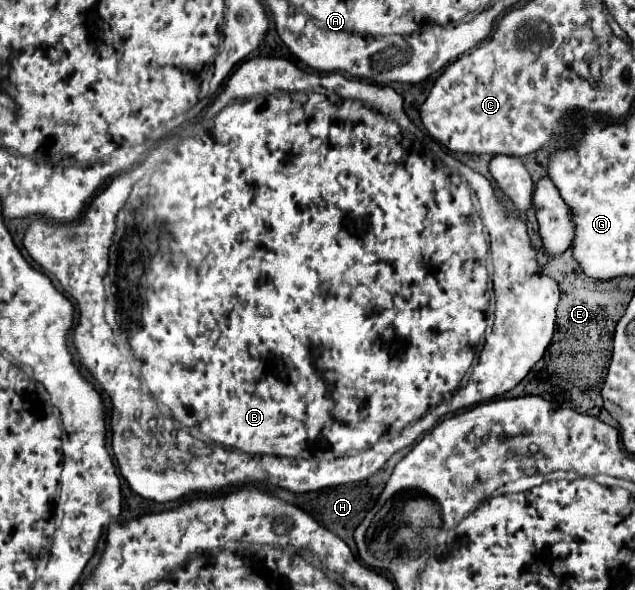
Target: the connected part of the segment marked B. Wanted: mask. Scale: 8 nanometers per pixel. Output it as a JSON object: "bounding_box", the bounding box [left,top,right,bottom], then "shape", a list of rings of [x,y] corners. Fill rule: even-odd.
{"bounding_box":[24,57,560,503],"shape":[[[252,57],[252,59],[248,59],[248,61],[244,61],[244,63],[242,63],[242,65],[240,65],[240,67],[238,67],[238,69],[236,69],[236,71],[234,71],[234,73],[232,73],[232,77],[230,77],[230,79],[228,79],[228,83],[226,83],[226,89],[224,89],[224,91],[222,91],[222,93],[220,93],[220,95],[218,95],[218,97],[216,97],[216,101],[214,101],[214,103],[212,103],[212,105],[210,105],[210,109],[206,109],[206,111],[204,111],[204,115],[202,115],[202,119],[198,119],[198,121],[194,121],[194,123],[190,123],[190,124],[188,124],[188,125],[186,125],[186,126],[185,126],[185,127],[184,127],[184,128],[183,128],[183,129],[182,129],[182,130],[181,130],[181,131],[180,131],[180,133],[179,133],[179,134],[177,134],[177,135],[176,135],[176,136],[174,136],[174,137],[173,137],[173,139],[172,139],[172,141],[173,141],[173,142],[171,142],[171,139],[169,139],[169,140],[167,140],[167,141],[165,141],[165,142],[162,142],[162,143],[161,143],[161,144],[160,144],[160,147],[158,147],[158,148],[155,148],[155,149],[154,149],[154,150],[152,150],[152,151],[151,151],[151,152],[150,152],[150,154],[149,154],[149,155],[148,155],[148,157],[147,157],[147,158],[146,158],[146,160],[145,160],[145,161],[144,161],[144,162],[143,162],[143,163],[142,163],[142,165],[140,165],[140,167],[136,167],[136,169],[132,169],[132,171],[126,171],[126,173],[122,173],[122,175],[118,175],[118,177],[114,177],[114,179],[112,179],[112,183],[110,183],[110,185],[108,185],[108,187],[106,187],[106,189],[104,189],[104,191],[102,191],[102,193],[98,193],[98,195],[96,195],[96,197],[94,197],[94,201],[92,201],[92,203],[90,203],[90,207],[88,207],[88,209],[86,209],[86,213],[84,213],[84,215],[82,215],[82,217],[80,217],[80,219],[78,219],[78,221],[74,221],[74,223],[50,223],[50,221],[42,221],[42,219],[40,219],[40,221],[34,221],[34,223],[32,223],[32,225],[30,225],[30,227],[28,227],[28,231],[26,231],[26,237],[24,237],[24,247],[26,247],[26,251],[28,251],[28,253],[30,253],[30,257],[32,257],[32,259],[34,259],[34,261],[36,261],[36,263],[38,263],[38,265],[40,265],[40,267],[42,267],[42,271],[44,271],[44,273],[50,273],[50,275],[54,275],[54,277],[56,277],[56,279],[58,279],[58,281],[60,281],[60,285],[62,285],[62,289],[64,289],[64,291],[66,291],[66,293],[68,293],[68,295],[70,295],[70,297],[72,297],[72,299],[74,299],[74,301],[76,301],[76,303],[78,303],[78,315],[80,315],[80,317],[78,317],[78,325],[76,325],[76,329],[74,329],[74,345],[76,345],[76,349],[78,349],[78,353],[80,353],[80,357],[82,357],[82,363],[84,363],[84,365],[86,365],[86,367],[88,367],[88,371],[90,371],[90,373],[92,373],[92,375],[94,375],[94,379],[96,379],[96,381],[98,381],[98,383],[100,383],[100,385],[102,385],[102,389],[104,389],[104,393],[106,393],[106,395],[108,395],[108,397],[112,397],[112,399],[114,399],[114,403],[116,403],[116,407],[114,407],[114,413],[112,413],[112,417],[110,417],[110,427],[112,427],[112,451],[114,451],[114,457],[118,457],[118,459],[116,459],[116,461],[118,461],[118,467],[120,467],[120,473],[122,473],[122,477],[124,477],[124,479],[126,479],[126,481],[128,481],[128,483],[130,483],[130,487],[132,487],[132,489],[134,489],[134,491],[136,491],[136,493],[138,493],[138,495],[142,495],[142,497],[144,497],[144,499],[152,499],[152,501],[156,501],[156,503],[168,503],[168,501],[178,501],[178,499],[182,499],[182,497],[188,497],[188,495],[196,495],[196,493],[198,493],[198,495],[212,495],[212,493],[220,493],[220,491],[226,491],[226,489],[238,489],[238,487],[242,487],[242,485],[256,485],[256,483],[264,483],[264,485],[270,485],[270,487],[282,487],[282,489],[288,489],[288,491],[292,491],[292,493],[308,493],[308,491],[318,491],[318,489],[324,489],[324,488],[325,488],[325,487],[332,487],[332,485],[344,485],[344,483],[354,483],[354,481],[362,481],[362,479],[368,479],[368,477],[370,477],[370,475],[374,475],[374,473],[376,473],[376,471],[378,471],[378,469],[380,469],[380,467],[382,467],[382,465],[384,465],[384,463],[386,463],[386,461],[388,461],[388,459],[390,459],[390,457],[392,457],[392,455],[394,455],[394,453],[396,453],[396,451],[400,451],[400,449],[404,449],[404,447],[408,447],[408,445],[412,445],[412,443],[414,443],[414,441],[416,441],[416,439],[418,439],[418,437],[420,437],[420,435],[422,435],[422,433],[426,433],[426,431],[430,431],[430,429],[432,429],[432,427],[434,427],[434,425],[436,425],[436,421],[438,421],[438,419],[440,419],[440,417],[442,417],[442,415],[446,415],[446,413],[454,413],[454,411],[458,411],[458,409],[464,409],[464,407],[472,407],[472,405],[478,405],[478,403],[482,403],[482,401],[490,401],[490,399],[492,399],[492,397],[498,397],[498,395],[504,395],[504,393],[506,393],[506,391],[510,391],[510,389],[514,389],[514,387],[516,387],[516,385],[518,385],[518,383],[520,383],[520,381],[522,381],[522,379],[524,379],[524,377],[526,377],[526,375],[528,375],[528,371],[530,371],[530,369],[532,369],[532,367],[534,367],[534,363],[538,363],[538,361],[540,361],[540,359],[542,359],[542,355],[544,355],[544,349],[546,349],[546,347],[548,347],[548,343],[550,343],[550,339],[552,339],[552,333],[554,333],[554,321],[556,321],[556,305],[558,305],[558,299],[560,299],[560,291],[558,291],[558,283],[556,283],[556,281],[554,281],[554,279],[550,279],[550,277],[546,277],[546,275],[542,275],[542,273],[540,273],[540,269],[538,269],[538,263],[536,263],[536,251],[534,251],[534,249],[532,249],[532,245],[530,245],[530,239],[528,239],[528,233],[526,233],[526,225],[524,225],[524,223],[522,223],[522,221],[520,221],[520,219],[508,219],[508,217],[506,217],[506,211],[504,211],[504,207],[502,207],[502,203],[500,203],[500,197],[496,197],[496,191],[494,191],[494,187],[492,187],[492,183],[490,183],[490,181],[488,181],[488,179],[486,179],[486,177],[484,177],[484,175],[480,175],[480,173],[476,173],[476,171],[472,171],[472,169],[470,169],[470,167],[466,167],[466,165],[462,165],[462,163],[460,163],[460,161],[456,161],[456,159],[454,159],[454,157],[452,157],[452,155],[448,155],[448,153],[446,153],[446,151],[444,151],[444,149],[442,149],[442,147],[440,147],[440,145],[438,145],[438,143],[436,143],[436,141],[432,141],[432,139],[430,139],[430,137],[428,137],[428,135],[424,135],[424,133],[422,133],[422,131],[420,131],[420,129],[418,129],[418,127],[416,127],[416,125],[414,125],[414,123],[412,123],[412,121],[410,121],[410,119],[408,119],[408,117],[406,117],[406,113],[404,113],[404,109],[402,109],[402,97],[400,97],[400,95],[398,95],[398,93],[396,93],[396,91],[394,91],[394,89],[390,89],[390,87],[378,87],[378,85],[370,85],[370,83],[362,83],[362,81],[356,81],[356,79],[348,79],[348,77],[346,77],[346,79],[344,79],[344,77],[342,77],[342,75],[340,75],[340,73],[330,73],[330,75],[322,75],[322,77],[318,77],[318,79],[316,79],[316,81],[318,81],[318,83],[320,83],[320,79],[324,79],[324,85],[326,85],[326,87],[320,87],[320,85],[312,85],[312,79],[310,79],[310,75],[306,75],[306,73],[304,73],[304,71],[300,71],[300,69],[299,69],[299,68],[298,68],[298,67],[297,67],[297,66],[296,66],[296,65],[294,65],[294,63],[293,63],[293,62],[290,62],[290,61],[291,61],[291,60],[289,60],[289,59],[286,59],[286,58],[282,58],[282,57]],[[338,81],[340,81],[340,93],[336,93],[336,97],[340,97],[340,101],[336,101],[336,97],[328,97],[328,93],[324,93],[324,89],[326,89],[326,91],[332,91],[332,89],[334,89],[334,87],[338,87]],[[152,243],[159,243],[159,249],[158,249],[158,251],[157,251],[157,252],[156,252],[156,253],[154,253],[154,254],[153,254],[153,256],[152,256]],[[112,247],[114,247],[114,249],[112,249],[112,267],[110,267],[110,273],[108,273],[108,279],[106,279],[106,283],[108,283],[108,291],[110,291],[110,293],[108,293],[108,305],[106,305],[106,312],[105,312],[105,303],[106,303],[106,294],[105,294],[105,285],[104,285],[104,283],[102,283],[102,281],[104,281],[104,275],[106,275],[106,271],[108,271],[108,261],[109,261],[109,266],[110,266],[110,260],[109,260],[109,253],[110,253],[110,252],[111,252],[111,249],[110,249],[110,248],[112,248]],[[488,273],[489,273],[489,274],[493,274],[493,275],[492,275],[492,280],[491,280],[491,281],[492,281],[492,289],[493,289],[493,291],[494,291],[494,297],[496,297],[496,309],[494,309],[494,327],[492,327],[492,333],[490,333],[490,335],[488,335],[488,337],[486,337],[486,343],[484,343],[484,347],[482,347],[482,351],[480,351],[480,361],[478,361],[478,363],[476,363],[476,365],[474,365],[474,367],[472,367],[472,371],[470,371],[470,375],[468,375],[468,379],[466,379],[466,381],[464,381],[464,375],[466,375],[466,373],[468,373],[468,369],[470,369],[470,365],[472,365],[472,361],[474,361],[474,355],[476,355],[476,347],[478,347],[478,345],[480,345],[480,341],[482,341],[482,335],[484,335],[484,331],[486,331],[486,327],[488,327],[488,323],[486,323],[486,311],[488,311],[488,299],[490,299],[490,297],[488,297]],[[500,277],[508,277],[508,285],[506,285],[506,287],[504,287],[504,285],[500,285]],[[470,287],[484,287],[484,291],[482,291],[482,289],[480,289],[480,293],[478,293],[478,295],[476,295],[476,293],[474,293],[474,289],[470,289]],[[126,429],[140,429],[140,431],[142,431],[142,433],[134,433],[134,435],[130,435],[130,439],[126,439],[126,437],[122,437],[122,431],[126,431]],[[194,429],[200,429],[200,431],[202,431],[202,433],[204,433],[204,441],[202,441],[202,439],[196,439],[196,437],[192,437],[192,435],[191,435],[191,434],[190,434],[190,433],[189,433],[189,431],[191,431],[191,430],[194,430]]]}

